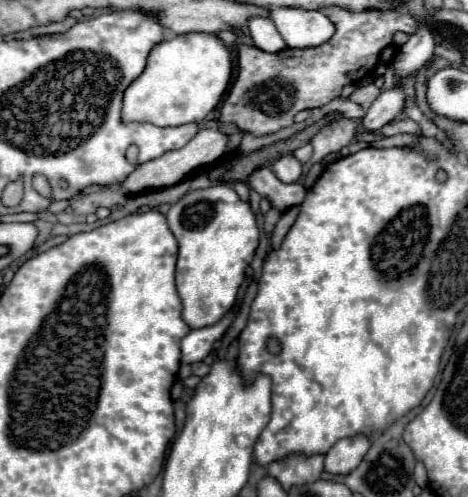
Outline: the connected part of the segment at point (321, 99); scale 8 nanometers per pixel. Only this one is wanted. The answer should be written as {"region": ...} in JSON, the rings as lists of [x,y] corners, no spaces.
{"region":[[[327,6],[327,8],[321,8],[321,12],[337,26],[337,32],[333,34],[333,38],[321,46],[305,48],[305,50],[285,48],[277,54],[269,54],[269,52],[259,50],[257,46],[247,46],[247,44],[241,44],[237,48],[237,78],[221,106],[221,116],[219,116],[221,124],[231,124],[237,128],[237,132],[249,132],[253,136],[269,136],[283,128],[289,128],[293,126],[293,118],[297,112],[305,108],[325,106],[331,100],[339,98],[345,86],[357,84],[363,78],[367,78],[379,64],[381,52],[393,44],[395,32],[405,32],[405,34],[417,32],[415,18],[403,12],[395,12],[395,10],[367,8],[367,10],[355,12],[355,10],[347,10],[339,6]]]}

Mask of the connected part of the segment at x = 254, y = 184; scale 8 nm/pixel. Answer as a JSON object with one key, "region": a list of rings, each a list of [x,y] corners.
{"region":[[[271,166],[259,168],[249,176],[249,186],[263,198],[267,198],[271,202],[271,208],[285,212],[287,208],[291,208],[293,204],[301,204],[305,200],[307,190],[303,188],[303,184],[283,184],[275,172],[271,170]]]}

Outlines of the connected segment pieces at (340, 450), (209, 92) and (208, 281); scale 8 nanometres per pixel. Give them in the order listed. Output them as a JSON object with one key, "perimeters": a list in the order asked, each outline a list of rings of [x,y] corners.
{"perimeters":[[[[355,436],[351,440],[339,440],[325,454],[325,472],[329,474],[349,474],[353,472],[363,456],[367,454],[369,440],[365,436]]],[[[183,34],[159,42],[147,60],[139,78],[135,78],[123,94],[123,122],[149,122],[159,128],[175,128],[191,122],[201,122],[223,99],[231,80],[231,52],[213,34]]],[[[217,184],[205,190],[195,190],[185,194],[167,212],[167,224],[179,242],[175,282],[183,304],[181,316],[189,328],[205,328],[205,326],[217,324],[233,308],[239,288],[245,282],[245,268],[253,260],[255,248],[259,244],[259,228],[255,222],[255,214],[247,202],[239,200],[239,196],[231,186]]]]}

